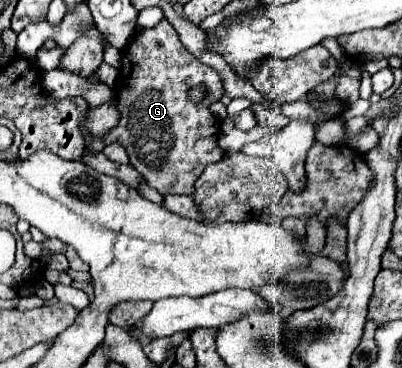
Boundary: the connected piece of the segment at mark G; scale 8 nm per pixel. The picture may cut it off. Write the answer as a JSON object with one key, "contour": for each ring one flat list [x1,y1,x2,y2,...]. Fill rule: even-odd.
{"contour":[[165,19,153,29,137,31,123,53,119,81,113,89,121,121,105,141,123,143,131,165,161,195,193,195,193,185,203,169,223,159,223,151,217,145,221,119,209,111,211,103,225,93,217,75,215,69,201,65,181,45,173,25],[199,83,209,89,207,101,201,105,191,103,187,97,187,91]]}

